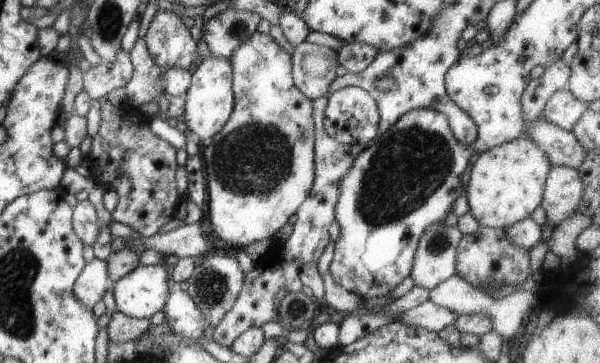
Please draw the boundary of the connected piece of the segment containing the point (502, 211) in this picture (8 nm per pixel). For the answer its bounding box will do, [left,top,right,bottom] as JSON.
[465,135,552,230]

